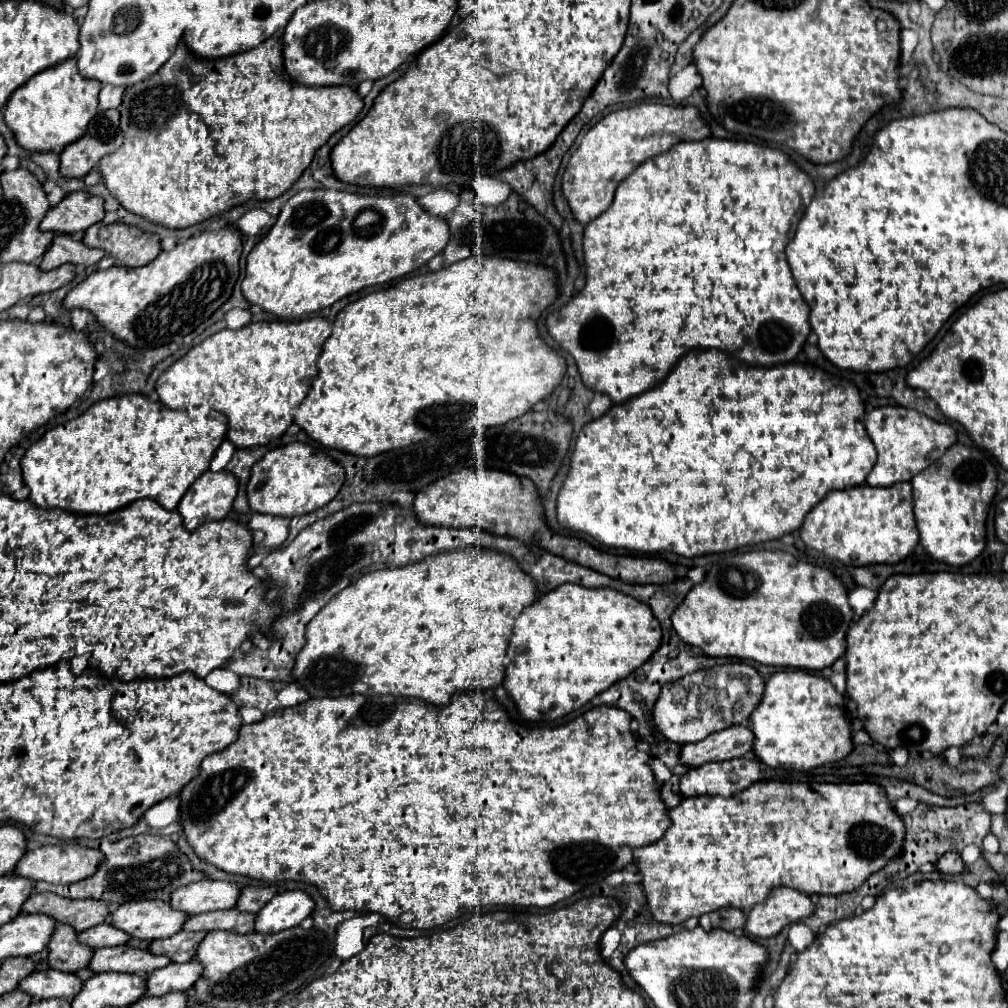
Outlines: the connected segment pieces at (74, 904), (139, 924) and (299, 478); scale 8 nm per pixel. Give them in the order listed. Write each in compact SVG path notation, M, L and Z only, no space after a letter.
M44 892L44 894L32 894L28 898L28 902L24 904L24 912L48 914L48 916L56 918L60 924L72 924L78 932L82 932L92 926L98 926L100 922L106 922L110 910L108 910L108 904L100 904L100 900L68 900L68 898L56 896L52 892Z
M136 900L122 904L116 912L110 914L110 920L114 926L134 938L154 940L180 932L180 924L188 920L188 914L176 912L168 902L162 900Z
M292 442L270 450L260 462L254 464L248 482L250 508L262 514L294 518L326 506L344 484L344 468L334 462L326 452L310 444Z

